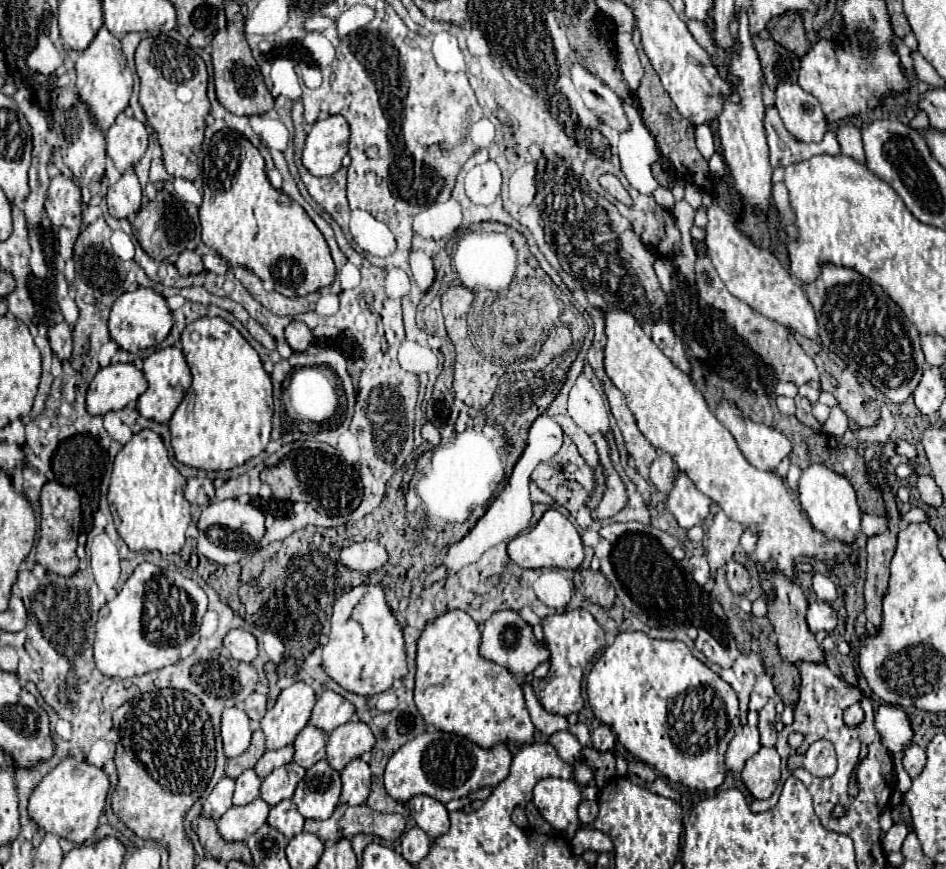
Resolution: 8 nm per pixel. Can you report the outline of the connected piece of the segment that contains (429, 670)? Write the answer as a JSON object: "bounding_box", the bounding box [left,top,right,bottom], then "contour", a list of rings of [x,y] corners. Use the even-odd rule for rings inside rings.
{"bounding_box":[415,611,533,747],"contour":[[[449,611],[425,627],[417,643],[415,705],[427,725],[467,737],[479,747],[507,739],[529,743],[533,723],[513,673],[479,655],[481,633],[465,611]]]}

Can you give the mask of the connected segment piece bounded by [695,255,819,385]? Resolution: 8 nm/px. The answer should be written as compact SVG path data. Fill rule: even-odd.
M699 255L697 261L695 261L695 275L697 275L697 289L699 289L699 297L705 299L711 307L723 311L725 315L725 321L735 329L737 335L741 335L745 339L745 343L767 363L773 367L775 375L781 379L781 381L791 381L795 385L803 385L803 383L809 383L809 381L819 381L819 373L817 373L817 367L813 363L813 359L803 351L803 347L793 339L791 331L777 323L777 321L771 321L771 319L765 319L761 313L753 311L749 305L745 305L743 301L739 301L737 297L733 297L727 287L721 283L721 279L717 277L717 273L713 271L713 265L711 261L707 259L707 255ZM701 269L709 269L709 281L707 279L701 279Z

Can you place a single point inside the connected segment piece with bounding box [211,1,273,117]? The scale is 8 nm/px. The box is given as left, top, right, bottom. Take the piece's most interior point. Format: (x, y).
(239, 86)

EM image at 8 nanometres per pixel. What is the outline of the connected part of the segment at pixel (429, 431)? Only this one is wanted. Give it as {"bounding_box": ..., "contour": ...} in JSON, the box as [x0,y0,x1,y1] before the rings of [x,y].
{"bounding_box":[421,423,441,445],"contour":[[[425,423],[423,427],[421,427],[421,435],[423,435],[423,439],[425,441],[429,441],[431,445],[439,445],[439,441],[441,441],[441,437],[439,437],[439,431],[431,425],[431,423]]]}

